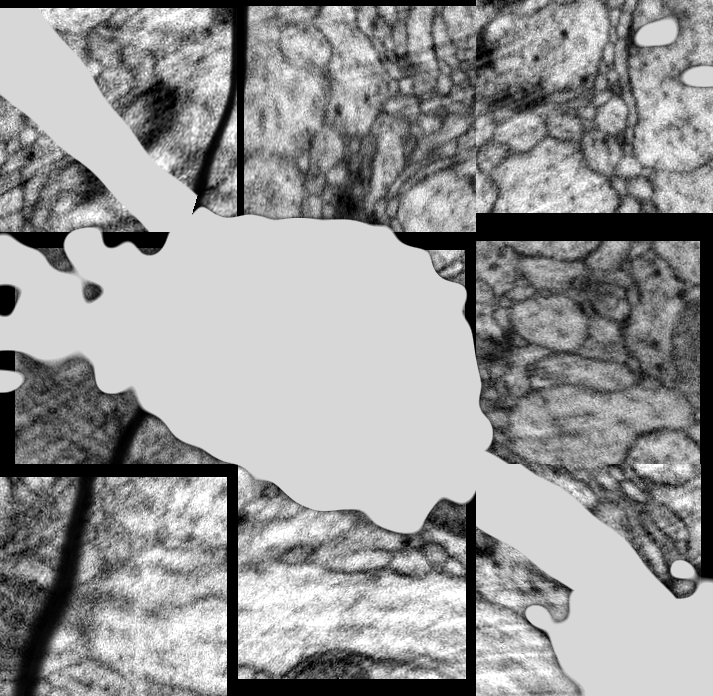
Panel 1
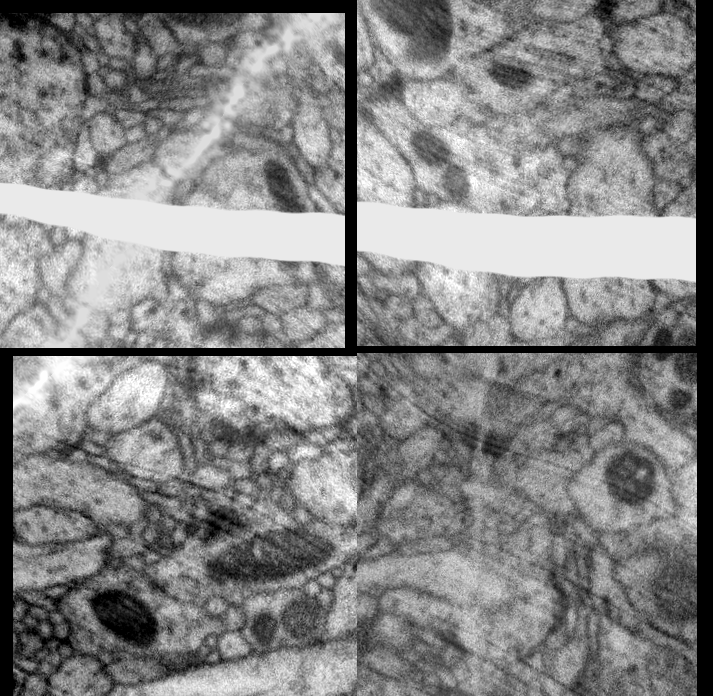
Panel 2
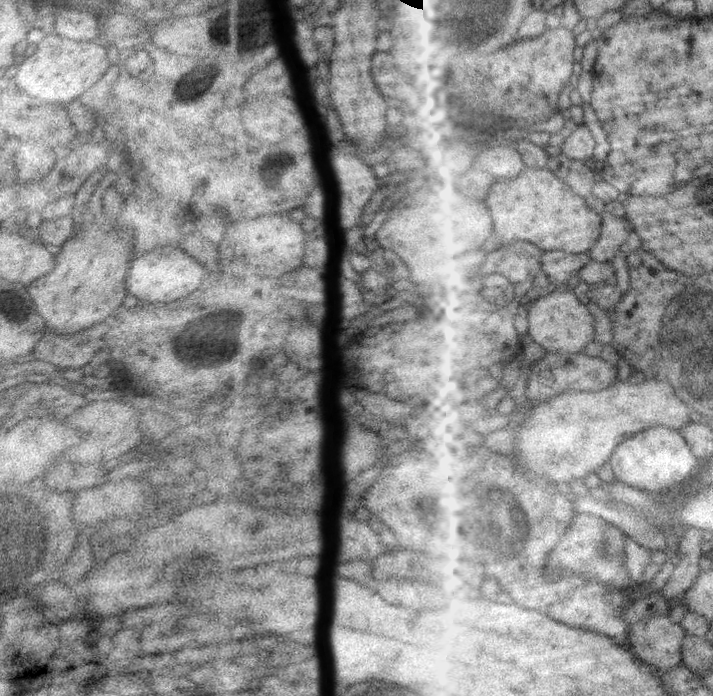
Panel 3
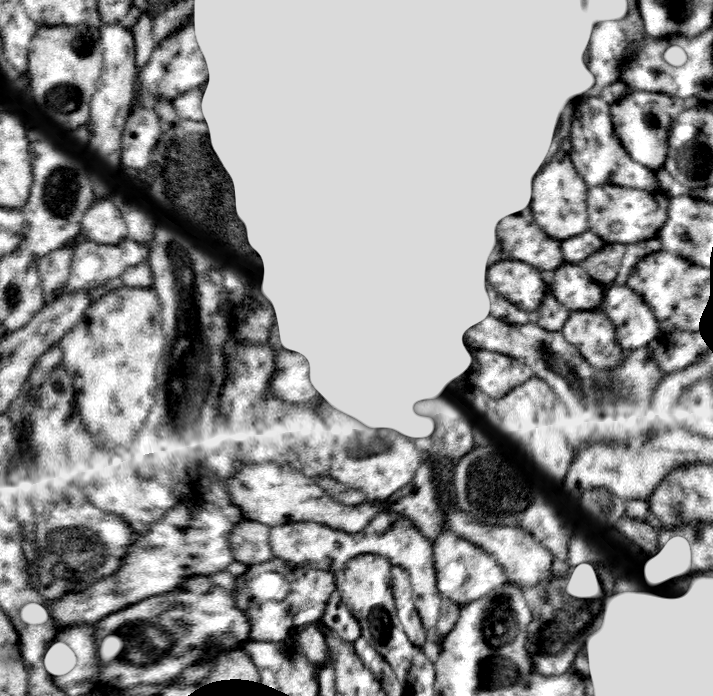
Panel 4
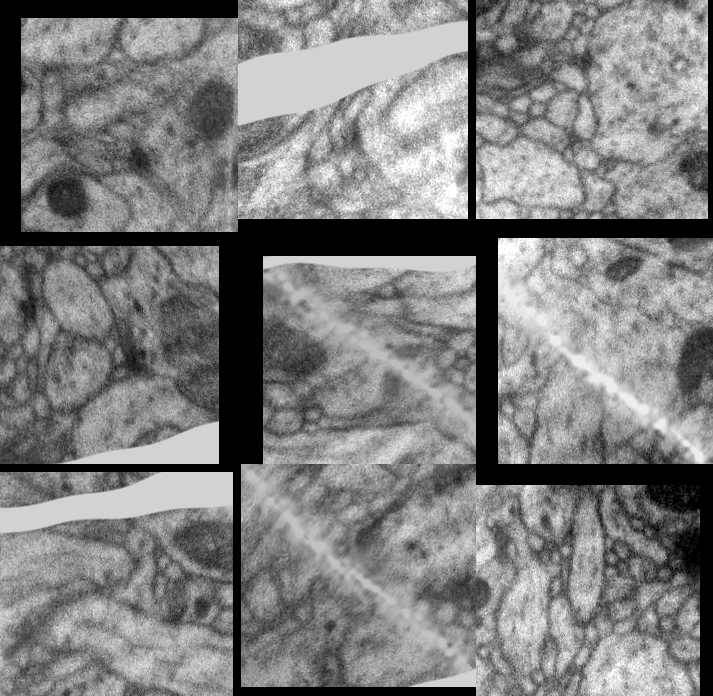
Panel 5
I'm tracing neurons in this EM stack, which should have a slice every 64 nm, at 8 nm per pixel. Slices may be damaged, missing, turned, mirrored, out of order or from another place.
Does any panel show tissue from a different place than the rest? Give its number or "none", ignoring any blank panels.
4

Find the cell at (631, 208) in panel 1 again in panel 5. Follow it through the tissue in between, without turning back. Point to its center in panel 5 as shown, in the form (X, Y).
(601, 191)

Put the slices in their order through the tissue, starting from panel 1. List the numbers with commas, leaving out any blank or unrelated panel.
1, 3, 5, 2

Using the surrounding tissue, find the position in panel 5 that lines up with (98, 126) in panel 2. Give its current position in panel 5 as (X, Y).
(573, 98)

